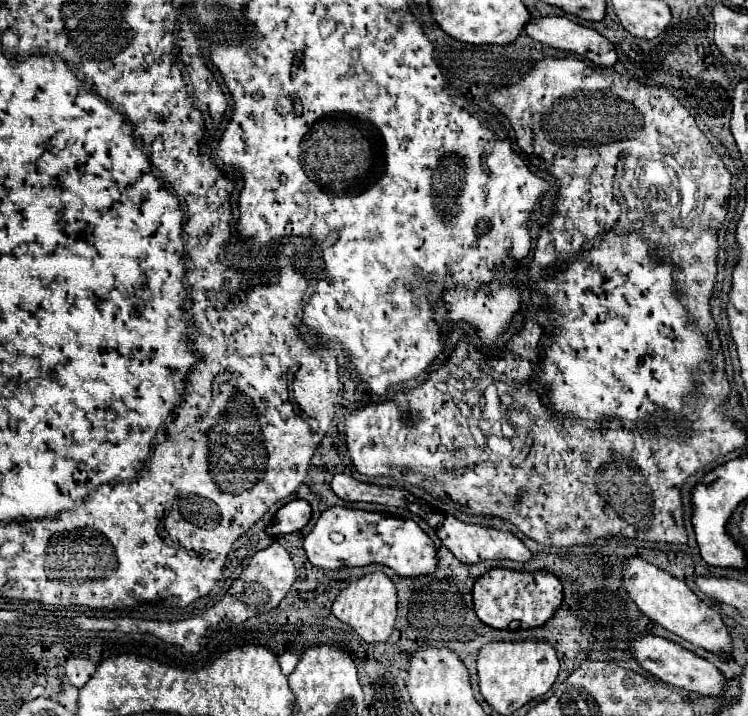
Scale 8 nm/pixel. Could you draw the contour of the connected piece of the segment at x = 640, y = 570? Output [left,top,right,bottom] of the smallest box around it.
[624,558,732,656]

